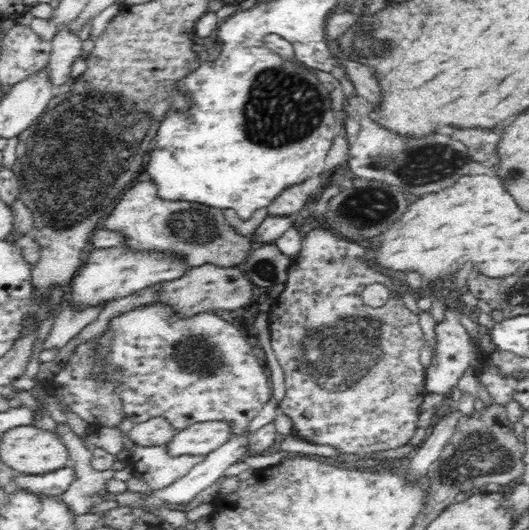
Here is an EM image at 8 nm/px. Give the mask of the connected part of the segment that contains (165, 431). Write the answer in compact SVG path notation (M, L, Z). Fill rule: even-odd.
M158 416L140 424L135 423L128 435L140 446L162 446L170 442L177 432L165 418Z

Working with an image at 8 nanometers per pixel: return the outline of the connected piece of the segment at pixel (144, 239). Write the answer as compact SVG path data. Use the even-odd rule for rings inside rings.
M147 177L132 185L130 190L123 192L120 202L116 204L116 208L103 221L103 228L112 232L121 232L125 236L122 245L136 252L140 252L140 250L169 252L169 254L181 256L185 260L185 264L190 268L199 267L203 264L216 264L220 268L239 266L247 259L247 256L254 248L260 246L255 235L238 235L224 218L222 209L188 201L162 200L157 195L156 185Z

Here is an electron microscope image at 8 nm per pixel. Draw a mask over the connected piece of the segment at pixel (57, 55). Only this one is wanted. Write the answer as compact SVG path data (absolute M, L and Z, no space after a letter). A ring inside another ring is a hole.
M67 26L56 32L50 41L52 52L46 66L48 79L56 88L71 77L71 66L74 60L82 54L83 42L77 34L73 34Z

